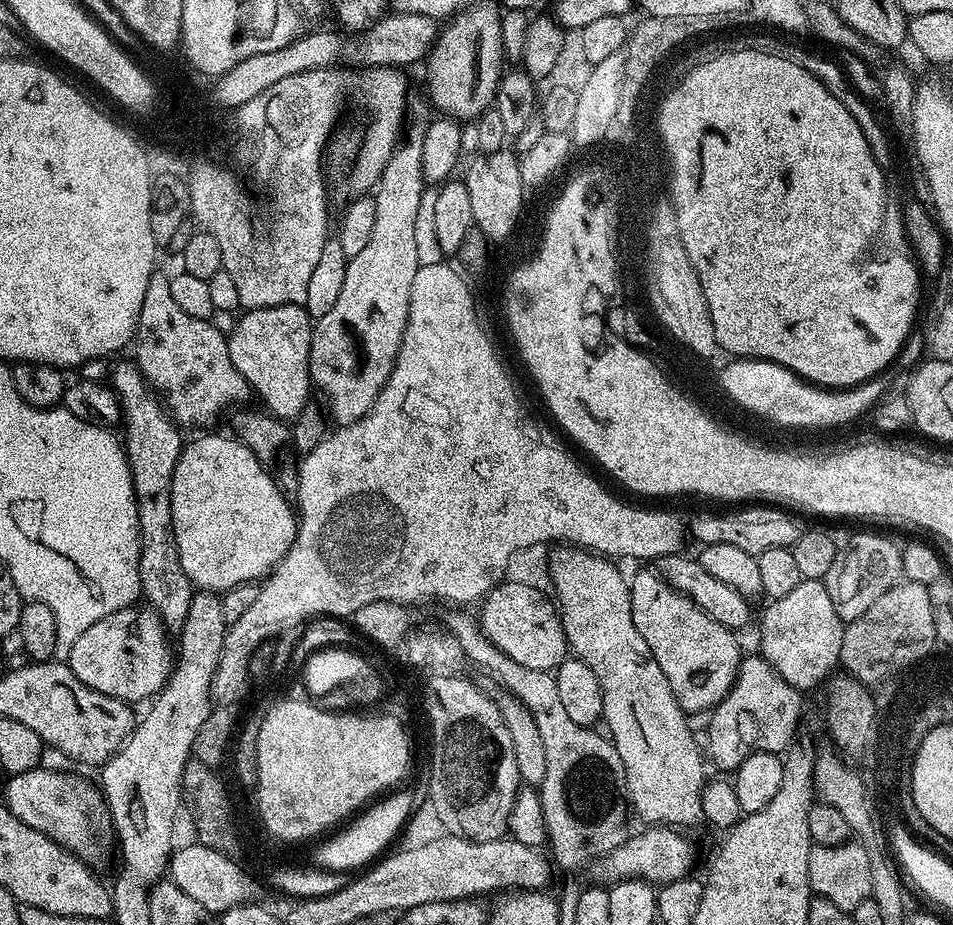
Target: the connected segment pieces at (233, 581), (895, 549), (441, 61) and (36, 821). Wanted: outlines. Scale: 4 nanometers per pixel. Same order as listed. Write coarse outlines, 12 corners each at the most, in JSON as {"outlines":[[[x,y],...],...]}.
{"outlines":[[[244,443],[181,447],[182,570],[217,594],[291,550],[289,497]],[[870,532],[837,549],[823,581],[858,619],[903,577],[900,549]],[[461,8],[428,64],[437,113],[475,121],[505,71],[501,9]],[[41,766],[8,776],[3,803],[89,866],[112,815],[95,783]]]}

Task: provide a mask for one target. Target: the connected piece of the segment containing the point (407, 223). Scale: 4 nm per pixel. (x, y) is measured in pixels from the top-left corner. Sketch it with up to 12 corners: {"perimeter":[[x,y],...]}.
{"perimeter":[[422,135],[374,189],[374,228],[315,321],[308,373],[337,425],[392,373],[420,268]]}

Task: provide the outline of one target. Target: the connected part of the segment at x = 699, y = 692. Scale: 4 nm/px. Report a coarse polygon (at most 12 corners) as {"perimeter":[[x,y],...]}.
{"perimeter":[[655,571],[631,577],[634,626],[680,709],[732,689],[737,633]]}

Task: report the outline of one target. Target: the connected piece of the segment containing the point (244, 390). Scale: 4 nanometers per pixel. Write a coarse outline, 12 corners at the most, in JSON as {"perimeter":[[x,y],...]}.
{"perimeter":[[153,271],[134,363],[177,425],[250,397],[227,335]]}

